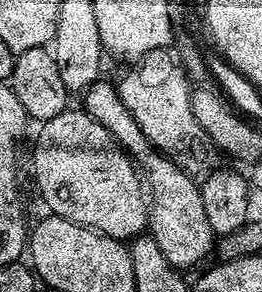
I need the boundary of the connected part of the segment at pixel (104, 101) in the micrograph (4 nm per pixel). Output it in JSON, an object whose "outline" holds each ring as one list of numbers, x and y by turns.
{"outline":[[98,79,97,83,91,85,83,94,83,111,91,114,91,118,95,118,113,135,117,144,129,153,136,167,143,173,143,180,151,197,151,215,147,228,153,240,159,242,163,258,167,258,167,262,171,262,178,270,193,268,215,248,215,237,207,222,207,210,203,210,203,198,198,181,153,147,147,134,139,128,139,122,135,122,131,110,123,106,116,83,112,79,105,79]]}

